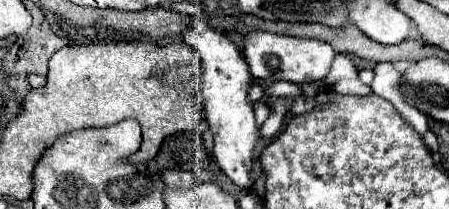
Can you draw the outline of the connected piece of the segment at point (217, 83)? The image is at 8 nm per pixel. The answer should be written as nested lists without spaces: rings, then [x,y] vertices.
[[[195,18],[193,26],[183,34],[183,38],[203,58],[203,66],[205,66],[203,98],[205,98],[205,114],[207,114],[209,130],[213,132],[215,138],[213,156],[233,184],[241,188],[251,188],[253,182],[249,174],[253,170],[253,158],[255,158],[253,150],[259,140],[259,128],[253,118],[253,106],[247,102],[247,90],[253,84],[247,62],[239,56],[237,48],[223,32],[211,30],[205,18]]]

